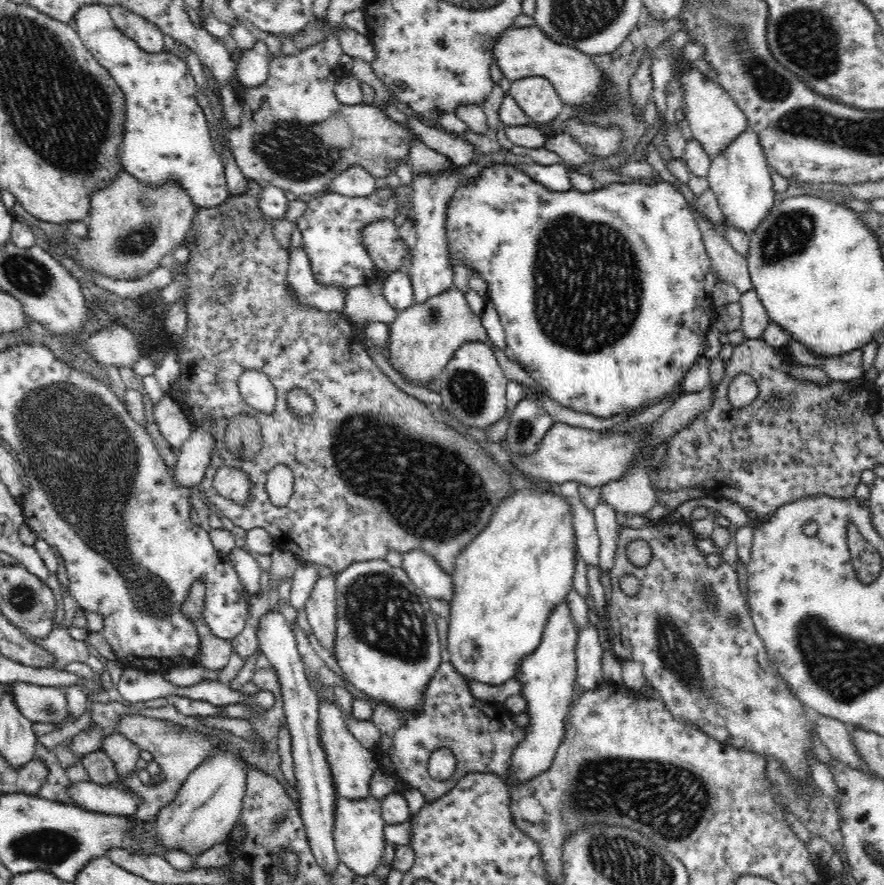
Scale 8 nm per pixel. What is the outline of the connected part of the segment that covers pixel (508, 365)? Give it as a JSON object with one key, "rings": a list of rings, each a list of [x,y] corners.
{"rings":[[[450,286],[448,290],[440,292],[431,299],[424,301],[422,304],[412,305],[411,307],[401,310],[396,318],[389,324],[390,344],[389,356],[391,364],[398,372],[406,375],[414,382],[430,382],[440,377],[444,366],[455,354],[456,350],[462,344],[468,341],[482,341],[494,351],[496,361],[502,367],[507,380],[518,381],[522,385],[532,385],[539,387],[533,379],[524,372],[516,361],[514,364],[506,357],[505,350],[497,347],[488,337],[488,332],[482,325],[481,313],[474,313],[464,292],[457,289],[457,286]]]}

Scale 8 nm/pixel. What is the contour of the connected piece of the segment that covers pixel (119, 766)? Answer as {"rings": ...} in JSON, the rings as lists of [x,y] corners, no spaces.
{"rings":[[[108,735],[104,739],[102,750],[114,761],[119,776],[126,776],[130,770],[136,770],[136,760],[140,758],[141,748],[124,735]]]}

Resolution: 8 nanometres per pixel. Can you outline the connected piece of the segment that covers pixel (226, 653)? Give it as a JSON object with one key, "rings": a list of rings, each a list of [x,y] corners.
{"rings":[[[208,626],[204,630],[198,630],[197,634],[202,640],[202,650],[197,658],[199,664],[206,669],[223,669],[228,664],[232,653],[231,642],[214,637]]]}

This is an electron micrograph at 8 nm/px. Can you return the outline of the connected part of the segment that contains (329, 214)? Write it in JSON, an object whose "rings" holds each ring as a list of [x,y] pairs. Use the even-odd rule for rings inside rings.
{"rings":[[[379,190],[370,196],[356,198],[322,192],[305,203],[306,209],[296,223],[302,233],[303,250],[308,253],[315,279],[323,284],[339,284],[348,289],[370,283],[377,268],[364,249],[360,230],[378,218],[394,218],[398,212],[398,200],[394,191]]]}

